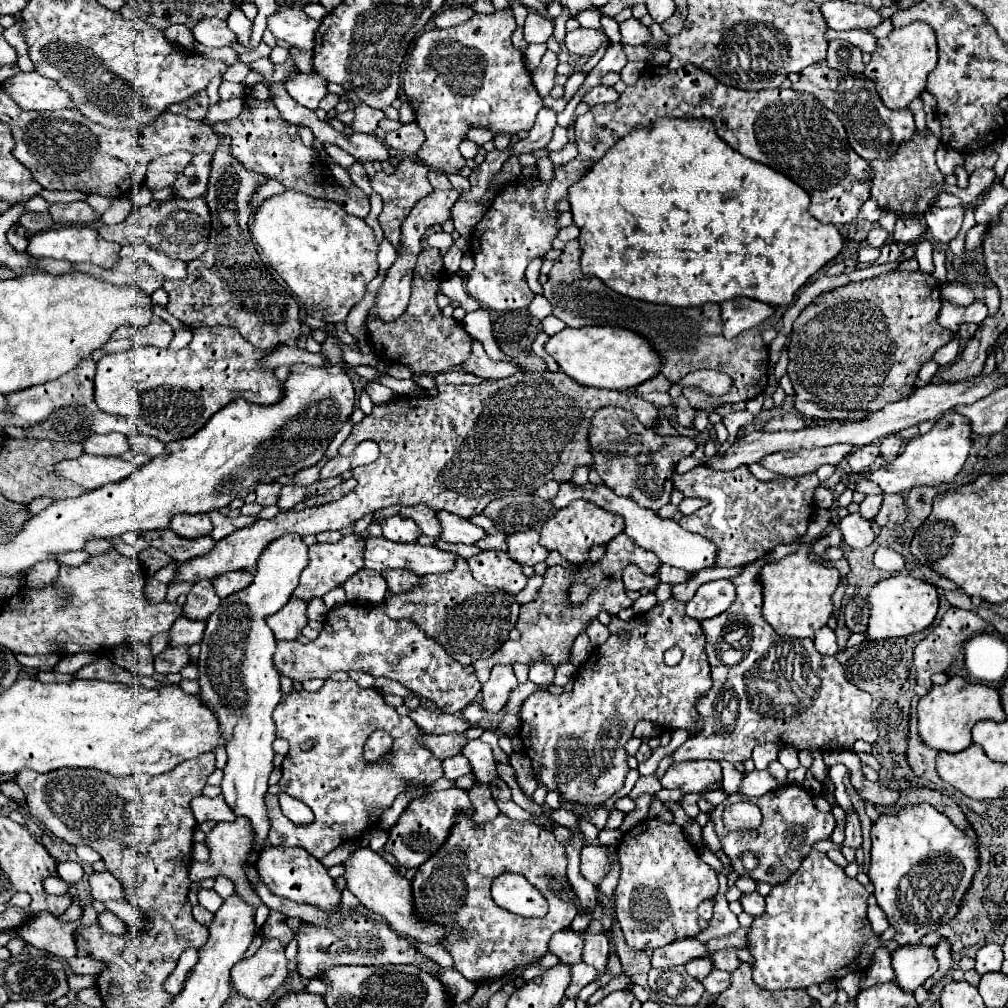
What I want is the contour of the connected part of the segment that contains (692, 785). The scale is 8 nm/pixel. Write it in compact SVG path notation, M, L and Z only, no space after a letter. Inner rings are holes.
M694 760L692 764L674 764L660 784L664 788L680 788L684 794L704 792L708 786L722 782L722 766L710 760Z

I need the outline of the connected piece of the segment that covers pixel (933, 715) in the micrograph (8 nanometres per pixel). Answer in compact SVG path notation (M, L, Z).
M952 676L942 686L932 686L932 690L920 698L918 702L918 732L920 738L940 752L960 752L966 750L972 744L972 728L980 720L996 720L1002 722L1006 718L1000 690L986 686L986 684L974 684L968 682L962 676Z

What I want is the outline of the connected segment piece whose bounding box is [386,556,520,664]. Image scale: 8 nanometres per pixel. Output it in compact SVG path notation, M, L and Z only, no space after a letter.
M456 556L454 570L424 576L424 586L420 584L400 594L386 592L386 614L392 620L408 620L416 624L428 638L442 644L460 664L490 658L496 648L508 640L508 632L516 626L518 610L520 604L512 594L478 584L462 556Z

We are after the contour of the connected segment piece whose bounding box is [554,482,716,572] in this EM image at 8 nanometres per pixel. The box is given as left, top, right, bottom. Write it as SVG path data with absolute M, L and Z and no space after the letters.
M564 482L564 484L560 484L560 492L558 492L558 496L554 498L554 506L556 506L556 508L564 508L564 506L568 506L570 502L574 502L574 500L578 500L578 498L588 500L588 502L594 502L594 504L598 504L600 508L610 510L610 512L614 512L614 514L620 514L620 516L626 520L626 530L624 530L624 534L626 534L628 538L632 538L638 546L642 546L644 550L654 552L654 554L660 558L662 564L668 564L668 566L674 566L674 568L682 568L682 570L686 570L686 572L698 572L698 570L702 570L702 568L714 566L716 546L714 546L710 540L706 540L706 538L702 538L702 536L698 536L698 534L686 532L678 522L674 522L674 520L664 520L664 518L660 518L656 512L652 512L652 510L648 510L648 508L640 508L634 498L630 498L630 496L618 496L618 494L614 494L614 490L610 490L606 484L574 486L572 482Z

